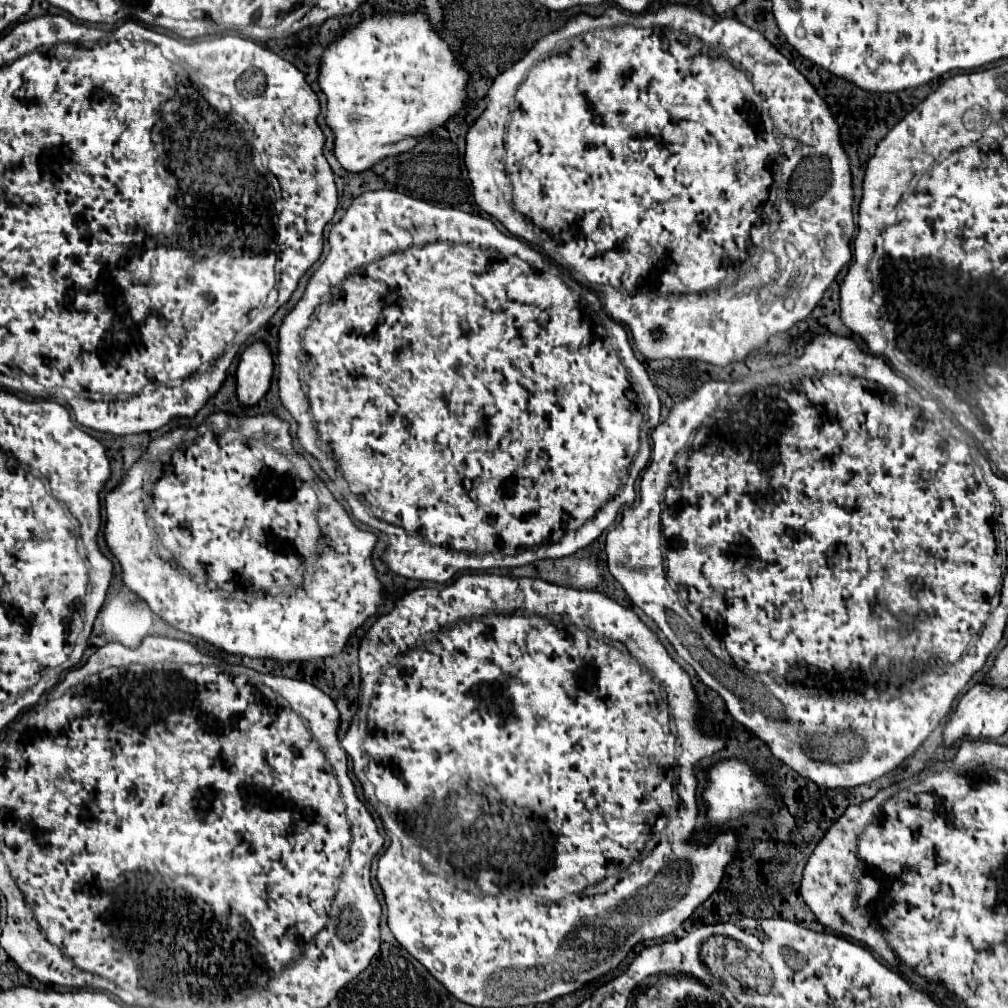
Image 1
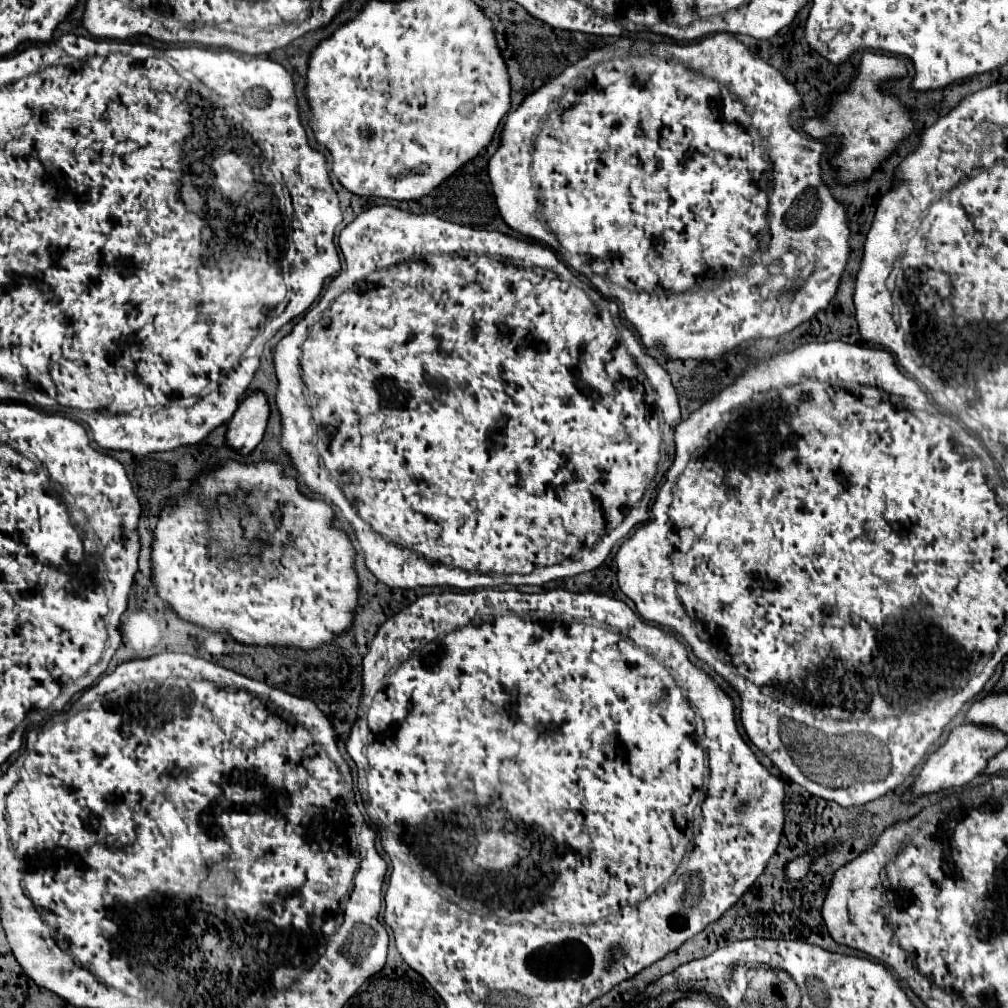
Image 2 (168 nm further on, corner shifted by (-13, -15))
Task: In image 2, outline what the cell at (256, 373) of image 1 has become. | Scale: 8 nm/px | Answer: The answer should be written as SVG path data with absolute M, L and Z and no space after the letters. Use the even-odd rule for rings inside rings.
M263 391L251 393L229 421L227 445L241 453L251 453L263 439L269 413L271 409L267 395Z

